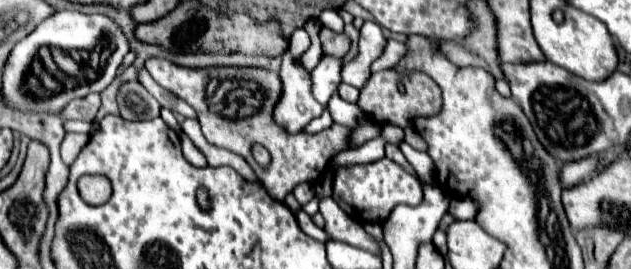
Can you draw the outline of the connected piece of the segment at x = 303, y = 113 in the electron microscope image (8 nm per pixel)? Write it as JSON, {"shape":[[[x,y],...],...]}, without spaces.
{"shape":[[[299,28],[299,30],[289,38],[289,48],[287,48],[287,52],[283,54],[283,66],[281,66],[281,72],[279,72],[279,76],[281,76],[281,96],[279,96],[279,100],[277,100],[275,108],[273,108],[273,120],[275,120],[281,128],[289,130],[289,134],[301,132],[313,118],[321,116],[321,112],[323,112],[323,108],[325,108],[325,106],[321,106],[321,104],[311,96],[311,90],[309,90],[309,72],[307,72],[307,70],[301,70],[301,66],[293,64],[293,58],[297,58],[299,54],[303,54],[309,46],[311,46],[309,34],[307,34],[303,28]]]}

